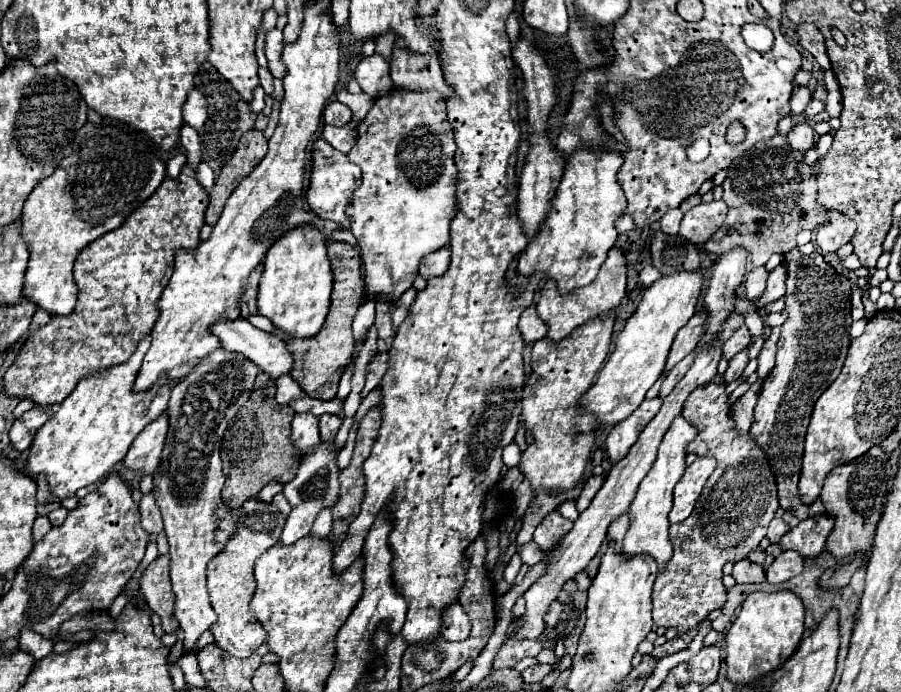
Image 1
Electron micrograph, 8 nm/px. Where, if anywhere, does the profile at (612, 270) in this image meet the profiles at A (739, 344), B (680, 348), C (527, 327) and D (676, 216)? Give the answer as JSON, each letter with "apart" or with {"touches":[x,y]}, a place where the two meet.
{"A":"apart","B":"apart","C":{"touches":[539,315]},"D":"apart"}

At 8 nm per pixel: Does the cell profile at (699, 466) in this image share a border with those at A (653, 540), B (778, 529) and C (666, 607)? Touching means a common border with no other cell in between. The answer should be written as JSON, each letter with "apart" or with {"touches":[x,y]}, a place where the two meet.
{"A":{"touches":[672,495]},"B":"apart","C":{"touches":[702,488]}}

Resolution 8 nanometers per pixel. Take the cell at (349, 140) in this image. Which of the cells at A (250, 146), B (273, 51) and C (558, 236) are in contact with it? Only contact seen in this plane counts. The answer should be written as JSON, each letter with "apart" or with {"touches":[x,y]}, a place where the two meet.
{"A":"apart","B":"apart","C":"apart"}

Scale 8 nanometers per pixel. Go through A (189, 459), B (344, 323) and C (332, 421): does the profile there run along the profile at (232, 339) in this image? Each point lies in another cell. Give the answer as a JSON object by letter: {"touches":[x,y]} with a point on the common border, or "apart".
{"A":{"touches":[241,355]},"B":{"touches":[290,353]},"C":"apart"}

